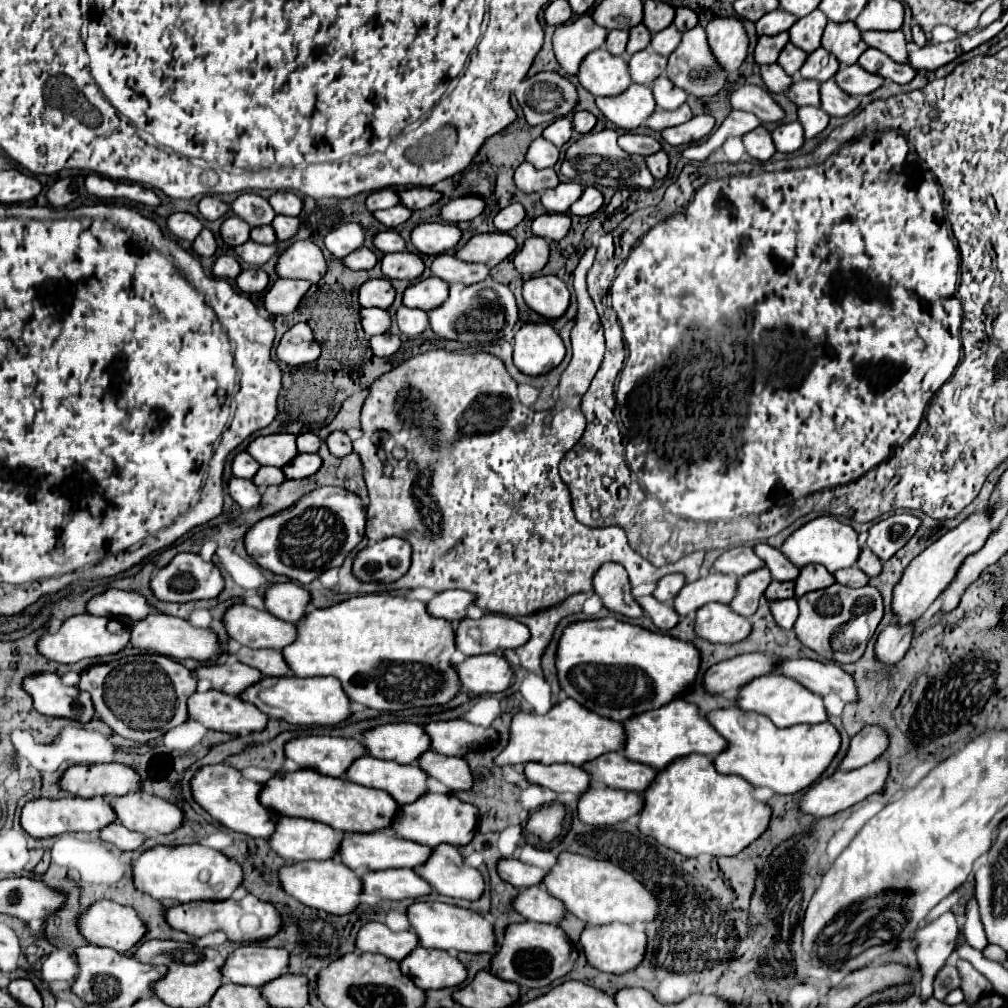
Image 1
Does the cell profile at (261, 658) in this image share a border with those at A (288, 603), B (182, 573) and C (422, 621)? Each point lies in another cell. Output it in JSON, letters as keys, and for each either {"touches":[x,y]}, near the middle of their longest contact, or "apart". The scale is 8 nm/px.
{"A":"apart","B":"apart","C":{"touches":[285,662]}}

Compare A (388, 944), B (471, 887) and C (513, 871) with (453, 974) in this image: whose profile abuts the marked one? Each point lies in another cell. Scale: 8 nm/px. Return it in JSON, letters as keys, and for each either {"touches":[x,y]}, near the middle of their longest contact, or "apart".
{"A":{"touches":[408,953]},"B":"apart","C":"apart"}

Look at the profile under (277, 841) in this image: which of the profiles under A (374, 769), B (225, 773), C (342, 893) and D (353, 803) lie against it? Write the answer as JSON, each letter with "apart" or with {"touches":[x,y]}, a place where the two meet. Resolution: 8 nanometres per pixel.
{"A":"apart","B":{"touches":[272,829]},"C":{"touches":[309,859]},"D":{"touches":[311,819]}}

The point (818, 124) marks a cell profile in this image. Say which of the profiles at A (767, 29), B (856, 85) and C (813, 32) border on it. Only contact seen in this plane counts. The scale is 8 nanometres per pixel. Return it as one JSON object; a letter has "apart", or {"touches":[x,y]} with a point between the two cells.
{"A":"apart","B":"apart","C":"apart"}

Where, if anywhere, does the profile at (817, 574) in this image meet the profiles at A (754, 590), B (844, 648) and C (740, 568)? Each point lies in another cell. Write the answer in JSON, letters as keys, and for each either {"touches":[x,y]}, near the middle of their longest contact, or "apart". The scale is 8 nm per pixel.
{"A":"apart","B":{"touches":[816,589]},"C":"apart"}

